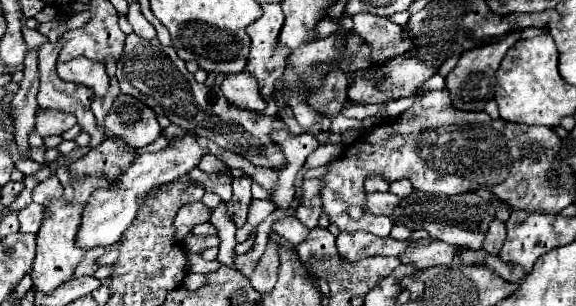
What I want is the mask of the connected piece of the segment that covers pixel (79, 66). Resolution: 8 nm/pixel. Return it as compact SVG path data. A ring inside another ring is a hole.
M78 57L78 59L66 61L66 63L58 63L56 71L58 71L58 77L64 81L82 83L82 85L94 89L96 97L104 97L108 91L108 75L106 75L106 69L102 63L90 61L86 57Z

